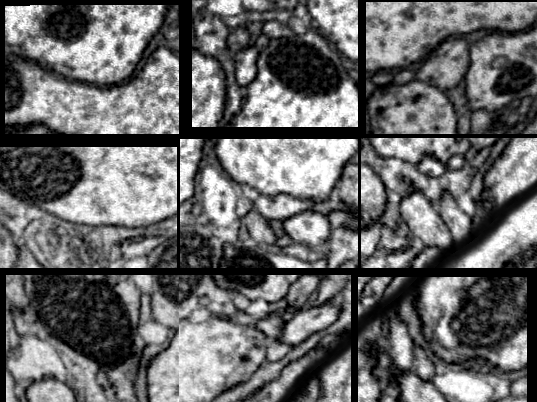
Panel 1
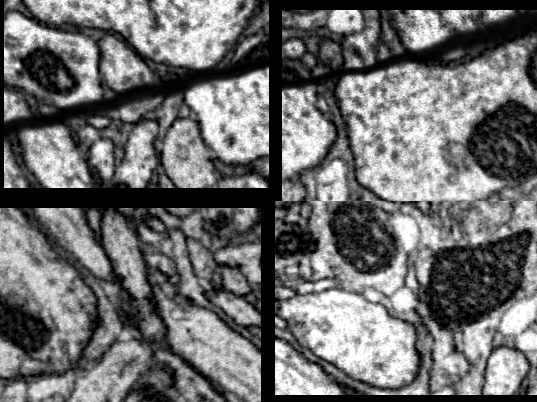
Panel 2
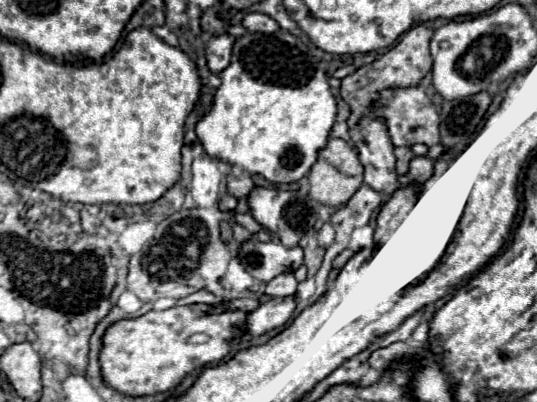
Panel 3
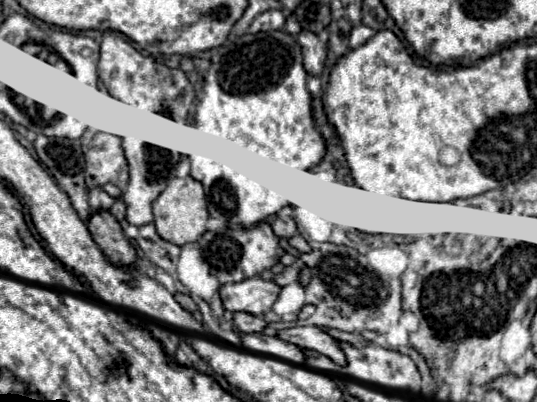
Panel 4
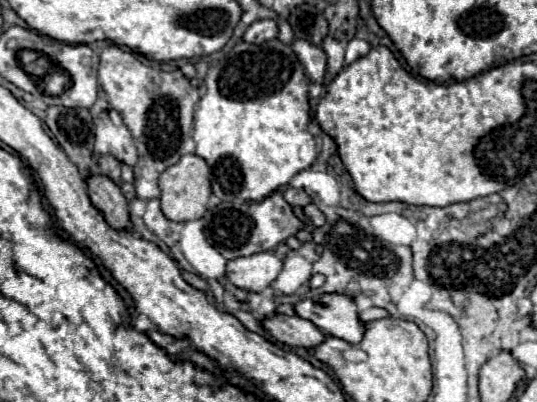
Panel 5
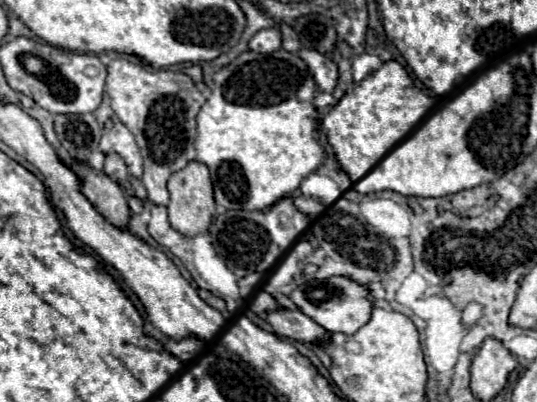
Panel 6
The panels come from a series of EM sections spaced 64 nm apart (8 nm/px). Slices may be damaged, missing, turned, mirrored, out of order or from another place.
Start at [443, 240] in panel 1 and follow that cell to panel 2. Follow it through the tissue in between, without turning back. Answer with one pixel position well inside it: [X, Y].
[139, 165]

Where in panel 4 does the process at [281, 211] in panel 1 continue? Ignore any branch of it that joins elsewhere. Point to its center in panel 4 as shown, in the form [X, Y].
[282, 228]

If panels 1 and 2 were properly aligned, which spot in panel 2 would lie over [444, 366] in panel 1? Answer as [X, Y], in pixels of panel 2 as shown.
[62, 368]

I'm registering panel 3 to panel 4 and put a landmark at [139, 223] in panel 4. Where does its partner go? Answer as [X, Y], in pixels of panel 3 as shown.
[378, 185]

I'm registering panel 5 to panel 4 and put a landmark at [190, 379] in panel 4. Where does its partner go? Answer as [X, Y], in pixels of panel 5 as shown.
[189, 383]

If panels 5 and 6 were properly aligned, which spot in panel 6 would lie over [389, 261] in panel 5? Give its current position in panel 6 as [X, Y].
[383, 254]

